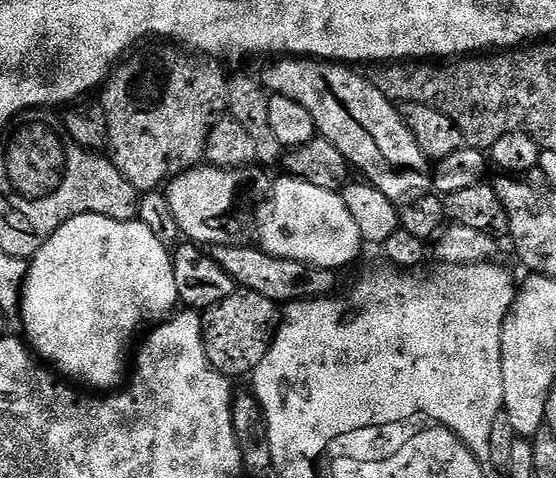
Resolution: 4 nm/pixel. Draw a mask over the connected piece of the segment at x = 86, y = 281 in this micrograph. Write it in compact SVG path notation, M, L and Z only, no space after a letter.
M83 214L82 216L74 216L70 220L63 222L52 233L50 240L46 240L46 244L42 244L42 248L30 260L28 275L24 281L24 298L20 301L20 322L22 323L22 327L24 326L25 335L23 334L23 337L26 339L27 345L45 363L55 367L65 379L71 380L73 383L79 384L81 387L87 388L92 392L112 392L121 385L122 379L125 377L126 366L124 370L124 361L127 358L129 361L130 350L128 354L128 345L131 344L132 337L143 326L149 325L148 327L151 327L153 324L159 324L171 318L173 314L177 313L180 305L181 300L178 296L178 284L174 284L174 268L172 267L172 256L169 247L162 240L158 240L158 236L154 236L154 232L150 232L150 228L146 228L146 224L142 224L138 220L119 222L106 216Z

